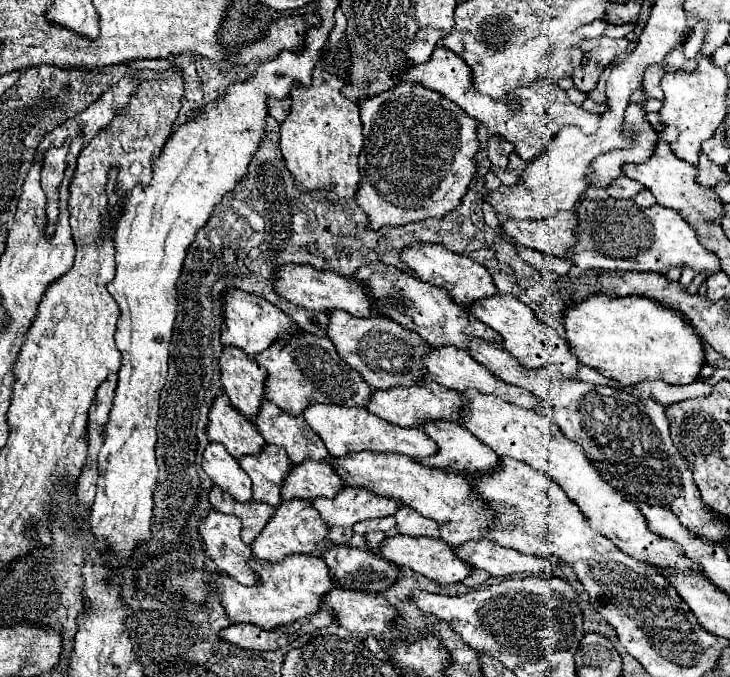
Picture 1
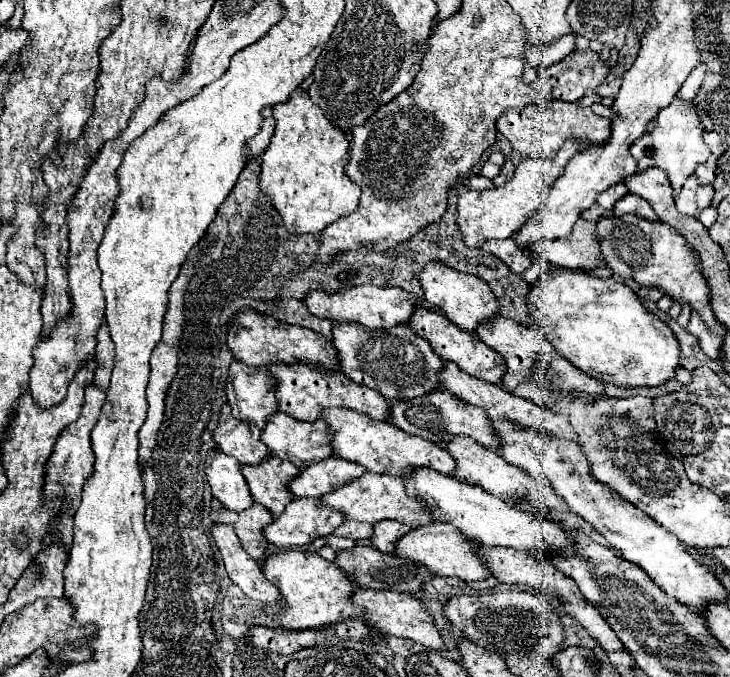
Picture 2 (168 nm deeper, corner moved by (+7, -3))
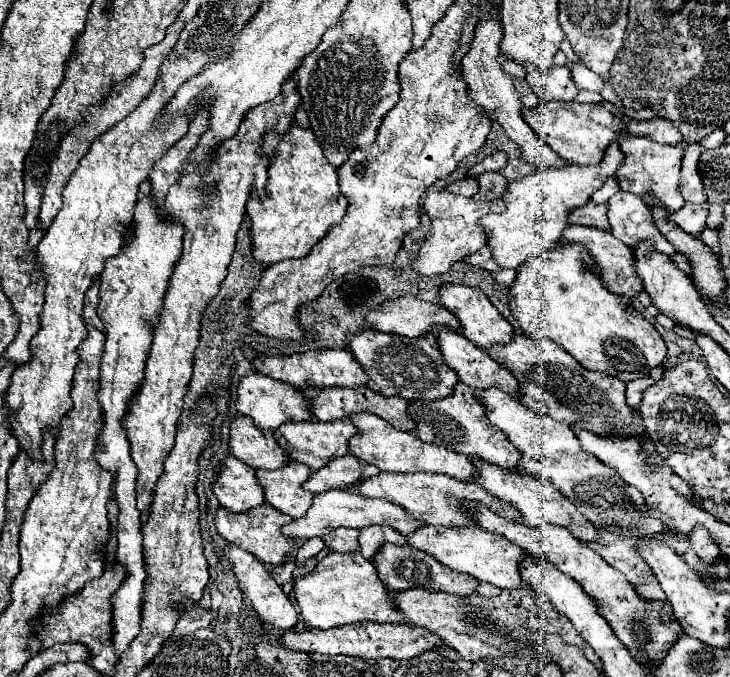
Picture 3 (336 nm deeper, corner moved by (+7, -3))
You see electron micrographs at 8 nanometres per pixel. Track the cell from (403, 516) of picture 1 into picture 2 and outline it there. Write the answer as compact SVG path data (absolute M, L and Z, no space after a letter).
M385 519L385 521L375 523L375 531L373 531L371 539L379 551L393 553L393 545L397 543L397 539L401 539L409 531L411 531L411 527L407 523Z

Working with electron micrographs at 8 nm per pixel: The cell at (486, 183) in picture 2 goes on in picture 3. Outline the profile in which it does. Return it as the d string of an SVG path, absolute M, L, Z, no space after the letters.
M465 177L461 181L447 185L447 191L463 195L463 197L473 197L477 193L477 189L479 189L479 183L477 183L477 179L471 179L471 177Z

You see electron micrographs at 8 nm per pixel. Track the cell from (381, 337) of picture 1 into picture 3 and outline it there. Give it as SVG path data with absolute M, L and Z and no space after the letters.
M367 329L349 337L349 351L371 377L367 387L377 393L383 393L385 397L399 395L407 401L417 401L417 399L437 401L449 397L457 383L455 371L449 365L445 365L441 357L435 335L425 335L419 337L417 341L405 341L405 337Z

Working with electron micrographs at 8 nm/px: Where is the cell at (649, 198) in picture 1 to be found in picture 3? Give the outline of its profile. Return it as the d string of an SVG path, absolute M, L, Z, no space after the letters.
M619 191L609 199L609 223L611 233L623 241L627 247L635 247L639 241L653 241L653 247L661 253L673 255L675 247L659 233L651 209L639 201L639 197L633 197L631 193Z

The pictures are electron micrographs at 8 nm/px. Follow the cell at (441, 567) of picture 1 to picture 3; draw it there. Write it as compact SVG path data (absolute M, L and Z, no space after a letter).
M425 525L425 527L417 529L417 533L413 533L413 537L407 537L407 543L411 543L413 547L417 547L421 551L431 553L433 557L437 557L437 561L441 561L449 569L473 575L475 579L491 583L499 589L521 589L523 587L519 563L525 557L529 557L529 553L525 553L519 545L505 541L505 537L501 537L501 535L483 531L479 525L471 525L465 529Z

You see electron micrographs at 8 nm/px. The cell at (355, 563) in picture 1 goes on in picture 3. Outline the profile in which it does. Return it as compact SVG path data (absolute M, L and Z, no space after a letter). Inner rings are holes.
M393 543L385 545L381 549L381 553L377 553L377 557L373 559L373 565L389 591L407 591L407 589L423 587L423 589L445 591L445 593L455 593L455 595L467 597L467 595L475 593L475 589L479 585L479 581L475 577L471 577L467 573L453 571L453 569L441 565L433 555L413 549L411 545L393 545ZM397 567L399 567L399 573L397 573Z

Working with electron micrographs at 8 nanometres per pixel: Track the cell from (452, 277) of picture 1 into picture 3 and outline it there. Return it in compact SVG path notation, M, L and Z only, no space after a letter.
M447 285L443 291L441 291L441 297L439 297L441 305L445 309L449 309L463 325L463 335L477 347L489 351L493 345L497 343L509 343L515 335L515 329L511 327L511 323L495 309L495 305L479 291L479 289L471 289L471 287L465 287L465 285Z

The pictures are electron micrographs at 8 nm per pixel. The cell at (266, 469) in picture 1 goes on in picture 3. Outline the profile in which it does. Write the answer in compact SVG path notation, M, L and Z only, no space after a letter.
M289 461L281 469L273 471L257 471L257 479L263 485L265 499L277 511L291 515L293 519L301 519L307 509L313 505L313 497L303 489L303 483L309 479L311 469L303 463Z

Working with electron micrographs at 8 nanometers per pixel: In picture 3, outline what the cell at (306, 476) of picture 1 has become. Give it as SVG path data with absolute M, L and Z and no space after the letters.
M345 455L341 459L331 459L325 467L311 473L311 477L305 481L305 489L313 493L325 493L331 489L347 489L351 485L357 485L365 481L371 475L377 475L377 467L359 461L355 455Z

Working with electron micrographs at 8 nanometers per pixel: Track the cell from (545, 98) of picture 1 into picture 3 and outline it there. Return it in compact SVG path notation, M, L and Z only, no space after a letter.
M539 103L533 109L523 109L525 121L533 127L533 131L565 161L577 163L577 165L597 165L605 149L617 141L619 135L625 135L625 123L621 117L617 117L617 131L615 131L615 115L609 113L603 105L585 105L585 103Z

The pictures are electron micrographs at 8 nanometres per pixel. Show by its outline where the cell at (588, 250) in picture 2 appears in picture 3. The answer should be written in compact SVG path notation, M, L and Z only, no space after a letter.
M571 225L563 232L563 238L568 242L583 243L589 251L589 255L593 255L593 259L597 261L597 267L601 267L601 279L603 285L613 291L615 295L621 297L623 305L631 305L631 299L637 297L643 291L643 281L637 275L635 269L635 261L633 261L633 251L627 245L621 245L621 241L617 241L609 231L601 231L601 229L589 229L589 227L580 225Z

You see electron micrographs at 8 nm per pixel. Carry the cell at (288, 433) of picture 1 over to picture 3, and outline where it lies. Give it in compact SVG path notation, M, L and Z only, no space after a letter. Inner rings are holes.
M345 419L345 421L333 421L333 423L321 423L321 421L305 421L305 423L283 423L273 431L277 443L297 461L309 465L313 471L323 467L327 461L317 461L317 459L337 459L349 453L349 439L357 435L357 427ZM297 455L297 457L295 457ZM301 455L301 457L299 457ZM311 455L311 457L303 457Z

